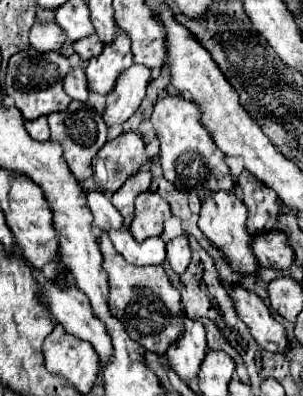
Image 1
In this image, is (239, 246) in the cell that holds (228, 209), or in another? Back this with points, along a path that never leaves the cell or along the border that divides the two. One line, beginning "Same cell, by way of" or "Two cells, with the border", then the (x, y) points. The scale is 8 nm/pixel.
Same cell, by way of (236, 228)

